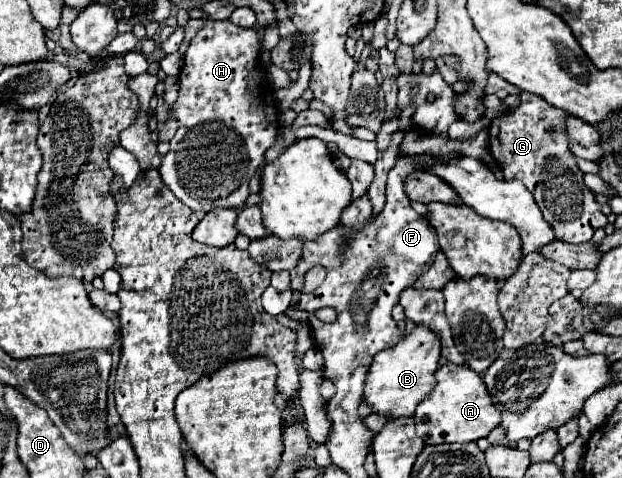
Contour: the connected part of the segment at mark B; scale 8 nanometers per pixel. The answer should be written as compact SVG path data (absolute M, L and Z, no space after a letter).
M416 326L414 332L404 334L404 338L398 344L374 356L364 392L366 404L374 408L376 414L390 414L392 418L414 416L416 406L432 392L436 384L434 372L438 370L438 360L440 360L438 334L430 332L430 328Z

